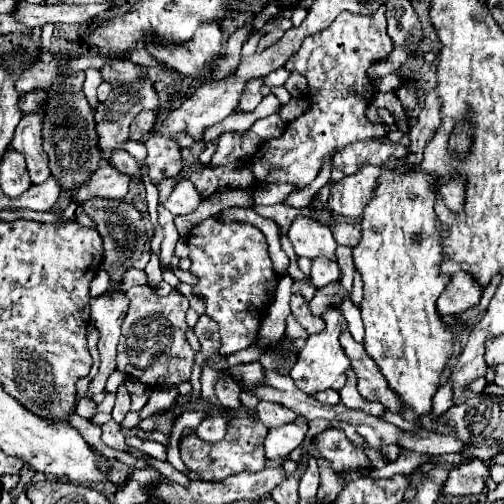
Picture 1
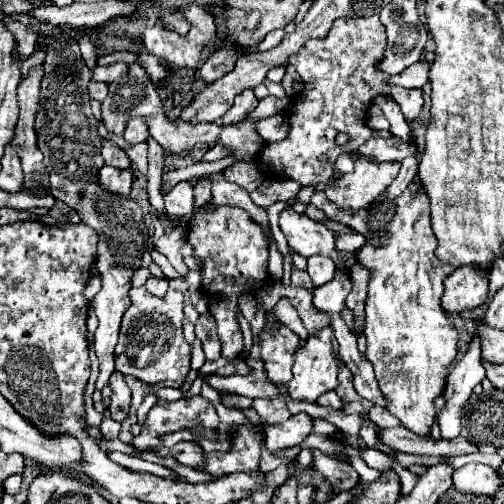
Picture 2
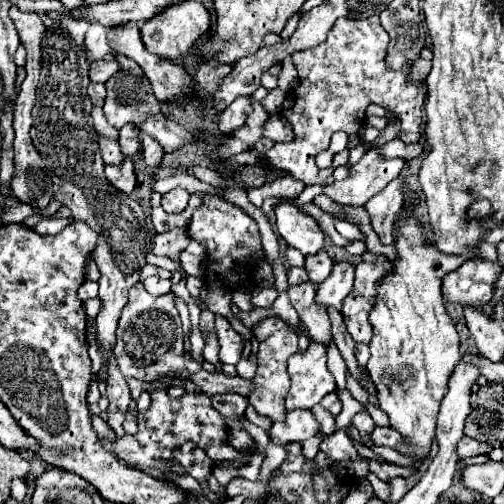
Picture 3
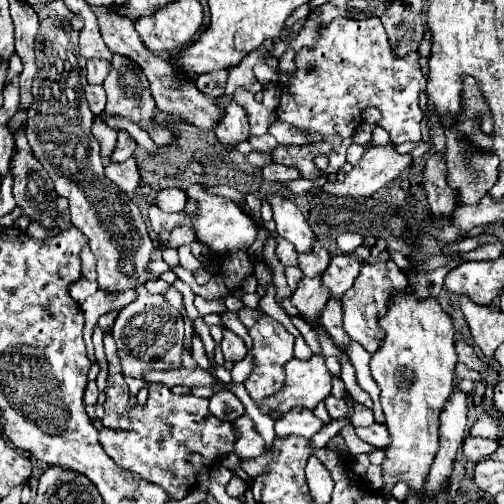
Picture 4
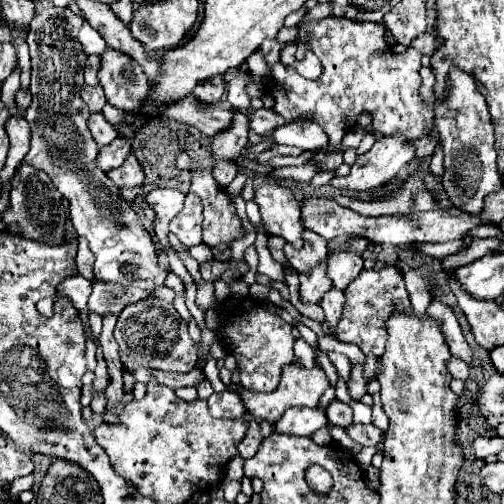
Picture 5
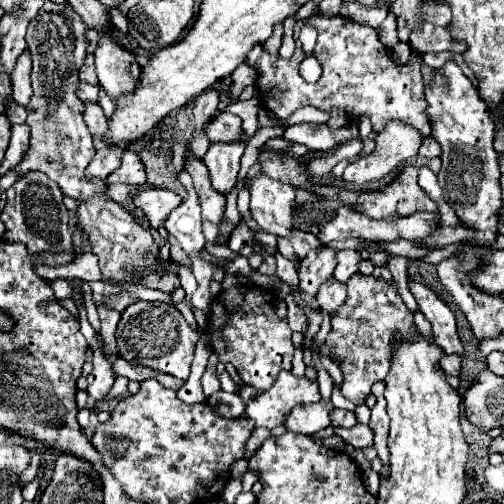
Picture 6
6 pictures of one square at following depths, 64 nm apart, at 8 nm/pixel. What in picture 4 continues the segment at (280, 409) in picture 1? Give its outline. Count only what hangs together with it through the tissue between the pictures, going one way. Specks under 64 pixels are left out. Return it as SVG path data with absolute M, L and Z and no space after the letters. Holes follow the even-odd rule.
M262 316L248 332L250 332L252 340L254 340L254 348L252 348L254 370L252 370L250 378L244 382L244 386L246 386L248 394L250 394L250 398L256 404L262 404L266 398L278 394L284 388L284 364L294 358L292 350L294 350L294 340L296 338L280 322L276 322L270 316Z

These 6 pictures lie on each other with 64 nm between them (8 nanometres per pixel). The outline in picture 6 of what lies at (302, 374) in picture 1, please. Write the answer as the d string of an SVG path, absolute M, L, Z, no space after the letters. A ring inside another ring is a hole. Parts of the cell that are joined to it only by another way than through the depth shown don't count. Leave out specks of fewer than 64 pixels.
M282 370L274 388L268 392L258 392L252 386L238 385L238 394L246 404L246 416L256 422L256 426L274 428L280 426L290 408L298 404L314 404L320 400L318 382L308 376L294 376Z

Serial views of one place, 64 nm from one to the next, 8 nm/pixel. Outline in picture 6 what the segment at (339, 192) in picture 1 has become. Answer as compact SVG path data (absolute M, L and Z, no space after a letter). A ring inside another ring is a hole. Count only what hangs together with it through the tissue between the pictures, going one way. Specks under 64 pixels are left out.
M392 122L384 132L376 136L376 146L370 154L356 158L342 174L342 180L348 184L368 184L378 182L390 172L404 166L412 156L418 154L422 136L400 122Z

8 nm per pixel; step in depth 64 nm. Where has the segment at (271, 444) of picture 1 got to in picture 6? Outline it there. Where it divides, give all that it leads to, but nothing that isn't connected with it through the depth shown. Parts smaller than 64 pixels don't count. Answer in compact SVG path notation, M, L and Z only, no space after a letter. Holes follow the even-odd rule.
M320 400L318 404L308 404L308 406L296 406L292 408L292 412L286 416L286 420L282 422L282 426L294 434L306 434L312 436L320 430L324 430L326 426L330 426L328 414L332 410L332 402L330 400Z

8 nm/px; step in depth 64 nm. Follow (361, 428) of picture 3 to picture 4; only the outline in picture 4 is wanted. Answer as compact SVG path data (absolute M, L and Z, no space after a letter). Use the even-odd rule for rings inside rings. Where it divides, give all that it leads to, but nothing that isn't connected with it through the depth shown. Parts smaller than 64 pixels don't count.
M354 401L354 414L350 419L350 423L355 427L374 424L372 410Z

